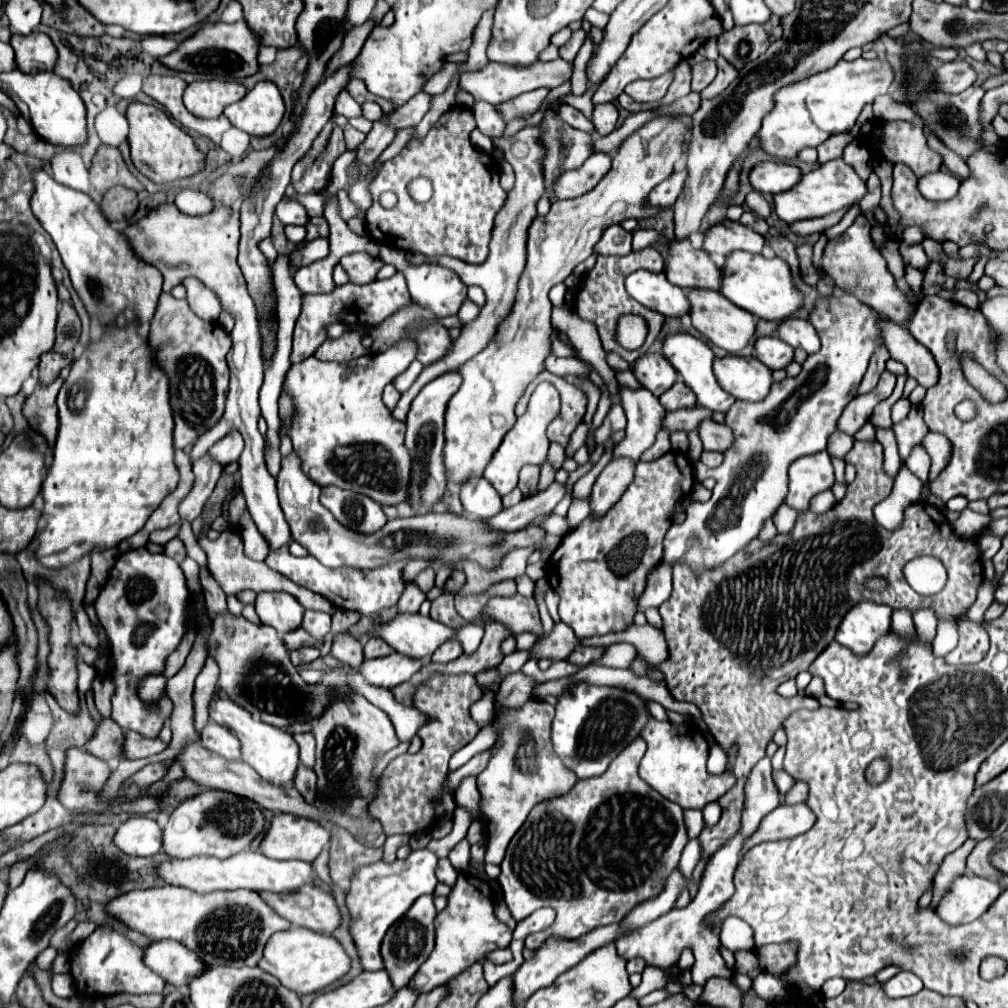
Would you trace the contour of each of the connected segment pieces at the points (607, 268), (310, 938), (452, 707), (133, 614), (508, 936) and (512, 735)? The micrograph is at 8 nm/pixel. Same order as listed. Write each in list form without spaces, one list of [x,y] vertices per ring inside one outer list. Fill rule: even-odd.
[[[644,248],[644,250],[638,250],[638,252],[630,252],[630,254],[626,254],[626,256],[598,258],[594,270],[584,278],[584,286],[582,286],[582,290],[578,292],[578,296],[576,296],[576,312],[578,312],[582,318],[592,320],[592,322],[598,326],[598,332],[600,332],[600,340],[602,340],[604,350],[606,350],[606,352],[612,350],[612,352],[620,354],[620,356],[626,358],[626,362],[630,362],[630,364],[632,364],[634,360],[638,360],[638,358],[652,346],[652,342],[656,340],[656,336],[658,336],[658,332],[660,332],[660,328],[662,328],[662,324],[664,324],[664,316],[658,314],[658,312],[654,312],[654,310],[650,310],[650,308],[646,308],[646,306],[642,306],[642,304],[636,302],[634,298],[630,298],[630,294],[628,294],[626,288],[624,288],[624,278],[626,278],[630,272],[640,270],[640,268],[660,272],[662,266],[664,266],[662,256],[660,256],[656,250],[652,250],[652,248]],[[624,314],[642,316],[642,318],[646,320],[646,324],[648,324],[646,342],[644,342],[640,348],[636,348],[636,350],[624,350],[624,348],[614,340],[618,320],[620,320],[620,316],[624,316]]]
[[[290,928],[284,932],[276,932],[268,940],[258,966],[278,978],[282,986],[294,990],[296,994],[312,994],[342,978],[350,970],[350,958],[332,936],[322,936],[306,928]]]
[[[470,674],[460,676],[430,676],[416,694],[414,706],[432,718],[418,736],[422,738],[422,748],[414,756],[402,754],[392,760],[386,772],[380,776],[376,786],[376,798],[370,802],[368,812],[372,818],[380,820],[384,834],[416,834],[426,832],[436,822],[436,802],[440,800],[444,788],[444,778],[448,774],[448,760],[454,752],[464,748],[478,734],[478,724],[470,716],[470,706],[482,698],[482,690],[476,678]]]
[[[146,548],[130,550],[118,556],[116,564],[110,570],[108,582],[100,590],[94,608],[100,624],[104,626],[110,648],[112,648],[112,660],[114,660],[114,684],[116,692],[112,696],[112,718],[124,728],[124,730],[134,730],[142,736],[156,738],[158,732],[162,730],[166,718],[170,716],[173,710],[172,701],[164,696],[155,705],[144,706],[144,702],[138,698],[136,688],[138,684],[150,676],[150,674],[162,674],[164,672],[164,662],[166,658],[176,650],[180,644],[184,632],[186,632],[186,608],[188,608],[188,598],[190,592],[186,588],[186,578],[182,574],[182,568],[178,562],[168,558],[166,554],[150,554]]]
[[[462,872],[456,886],[448,896],[448,906],[436,916],[436,946],[430,958],[418,968],[410,980],[410,988],[416,992],[428,992],[444,986],[448,980],[464,972],[474,962],[482,962],[484,956],[498,948],[508,948],[512,940],[512,930],[494,916],[492,908],[492,888],[474,874]]]
[[[530,700],[518,710],[502,710],[498,726],[502,728],[488,768],[478,776],[478,790],[482,802],[478,804],[478,820],[488,830],[486,836],[486,864],[500,864],[508,842],[524,824],[528,812],[542,800],[566,794],[576,782],[576,774],[568,770],[554,754],[550,740],[550,724],[554,720],[554,706],[542,700]]]

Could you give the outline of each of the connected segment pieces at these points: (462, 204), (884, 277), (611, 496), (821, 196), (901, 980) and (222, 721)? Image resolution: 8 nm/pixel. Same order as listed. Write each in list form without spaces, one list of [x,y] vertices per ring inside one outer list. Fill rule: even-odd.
[[[452,106],[448,112],[444,112],[440,116],[440,120],[432,126],[432,130],[422,140],[410,140],[410,144],[406,144],[398,156],[384,162],[378,178],[370,186],[374,204],[368,208],[368,216],[366,216],[366,228],[376,242],[396,246],[400,250],[416,250],[426,256],[448,254],[448,256],[460,258],[468,264],[482,264],[486,260],[488,242],[490,242],[490,234],[494,228],[494,216],[500,210],[500,206],[504,204],[506,192],[498,184],[500,170],[496,168],[496,158],[486,152],[480,154],[470,144],[470,132],[474,128],[476,128],[476,122],[474,122],[472,110],[462,108],[462,106]],[[416,176],[428,176],[434,182],[434,196],[426,204],[414,202],[406,192],[406,184]],[[384,190],[392,190],[398,194],[396,208],[386,210],[380,206],[378,198]]]
[[[858,216],[854,220],[854,224],[836,240],[830,240],[824,248],[824,256],[822,256],[822,270],[834,280],[834,286],[838,286],[840,290],[854,294],[856,298],[860,298],[862,304],[870,306],[872,310],[886,314],[894,324],[908,324],[912,314],[914,314],[914,304],[906,298],[906,294],[896,286],[892,274],[886,268],[886,260],[884,256],[872,246],[872,238],[870,238],[870,224],[864,216]]]
[[[614,458],[598,476],[594,488],[592,488],[592,514],[606,514],[624,494],[624,488],[628,488],[634,480],[636,460],[632,458]]]
[[[842,158],[832,160],[824,166],[814,168],[812,172],[804,174],[790,190],[776,194],[774,196],[774,212],[778,214],[780,220],[792,224],[796,220],[806,220],[806,218],[818,218],[826,216],[830,212],[836,212],[848,204],[854,204],[866,194],[866,184],[858,178],[858,174],[844,164]]]
[[[898,972],[894,978],[890,978],[884,984],[884,990],[890,998],[904,998],[904,996],[914,996],[916,992],[920,992],[922,980],[918,976],[914,976],[912,972]]]
[[[214,696],[210,700],[208,712],[210,712],[210,720],[214,720],[220,726],[226,726],[228,730],[232,730],[236,734],[236,738],[240,740],[242,762],[252,766],[264,780],[268,780],[272,784],[290,784],[294,780],[300,760],[298,760],[298,744],[294,742],[292,734],[288,734],[280,728],[274,728],[266,722],[254,720],[244,708],[228,702],[228,698]]]

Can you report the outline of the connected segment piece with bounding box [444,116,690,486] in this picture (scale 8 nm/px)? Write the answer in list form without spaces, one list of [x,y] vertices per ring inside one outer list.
[[[656,116],[650,122],[646,122],[642,128],[638,128],[634,134],[630,134],[618,148],[614,160],[612,160],[612,170],[600,180],[600,184],[578,198],[572,200],[556,200],[552,202],[552,208],[548,216],[538,216],[530,230],[528,230],[528,260],[526,268],[520,276],[518,282],[518,292],[516,292],[516,302],[512,312],[504,318],[500,324],[500,330],[492,338],[492,342],[470,358],[464,366],[460,366],[460,374],[464,378],[460,390],[452,396],[448,402],[446,410],[446,446],[444,446],[444,464],[448,470],[448,482],[458,486],[460,482],[468,480],[468,476],[478,476],[484,472],[486,464],[490,462],[492,454],[500,446],[504,434],[514,426],[514,406],[528,388],[528,384],[544,370],[546,358],[552,354],[552,322],[550,322],[550,312],[552,312],[552,302],[548,298],[548,292],[554,284],[564,282],[574,268],[584,262],[592,254],[592,246],[600,240],[600,234],[604,228],[622,222],[626,218],[636,218],[642,220],[648,216],[648,206],[646,196],[648,196],[648,178],[652,174],[652,154],[666,154],[666,148],[684,148],[684,138],[688,134],[690,124],[682,122],[680,116]]]

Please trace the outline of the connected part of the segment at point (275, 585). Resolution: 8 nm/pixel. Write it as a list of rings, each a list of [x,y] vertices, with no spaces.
[[[224,530],[218,540],[210,540],[207,536],[202,536],[198,540],[198,544],[202,546],[202,550],[206,552],[208,556],[208,570],[212,570],[212,576],[216,578],[216,582],[220,582],[222,590],[225,594],[238,594],[240,590],[254,590],[254,592],[276,592],[276,590],[282,590],[282,592],[288,592],[292,594],[304,608],[310,608],[310,610],[324,610],[326,614],[334,614],[334,606],[322,598],[320,594],[288,580],[286,576],[282,576],[280,572],[264,566],[264,562],[254,562],[250,560],[246,554],[244,554],[244,546],[242,546],[242,538],[238,536],[238,532],[234,530]]]

